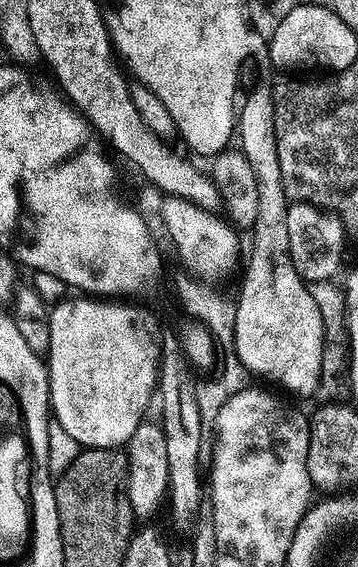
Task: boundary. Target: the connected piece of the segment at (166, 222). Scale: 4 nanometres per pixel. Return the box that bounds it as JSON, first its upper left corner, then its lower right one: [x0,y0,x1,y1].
[163,196,239,280]

